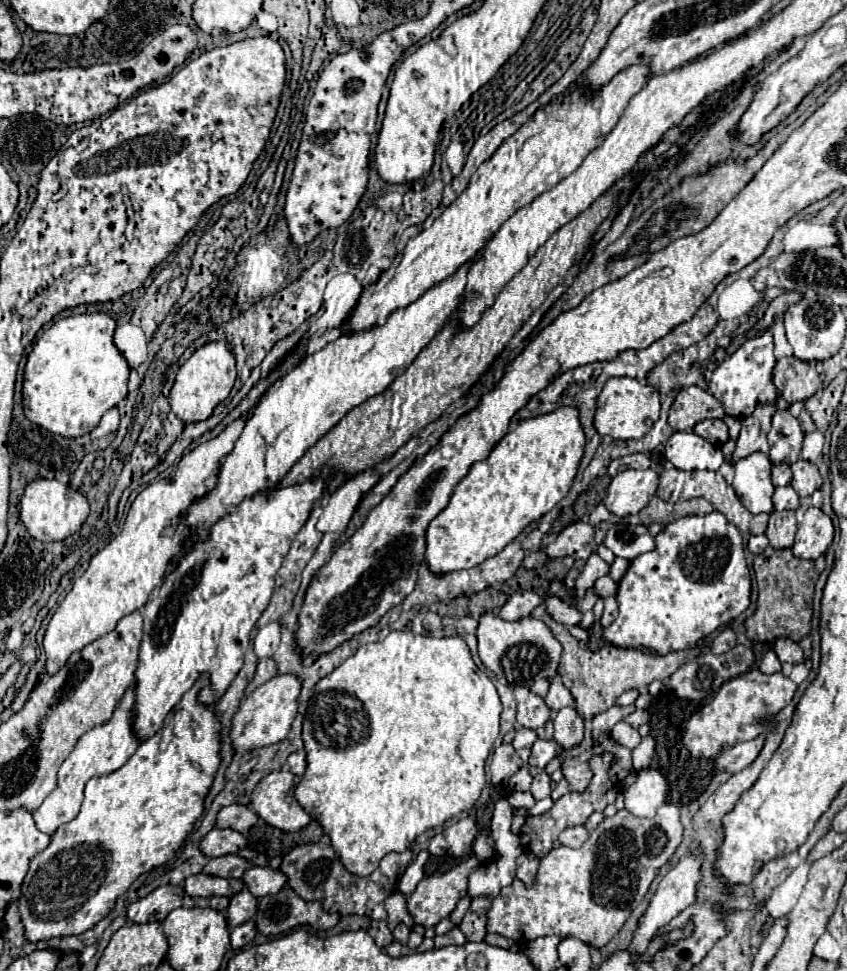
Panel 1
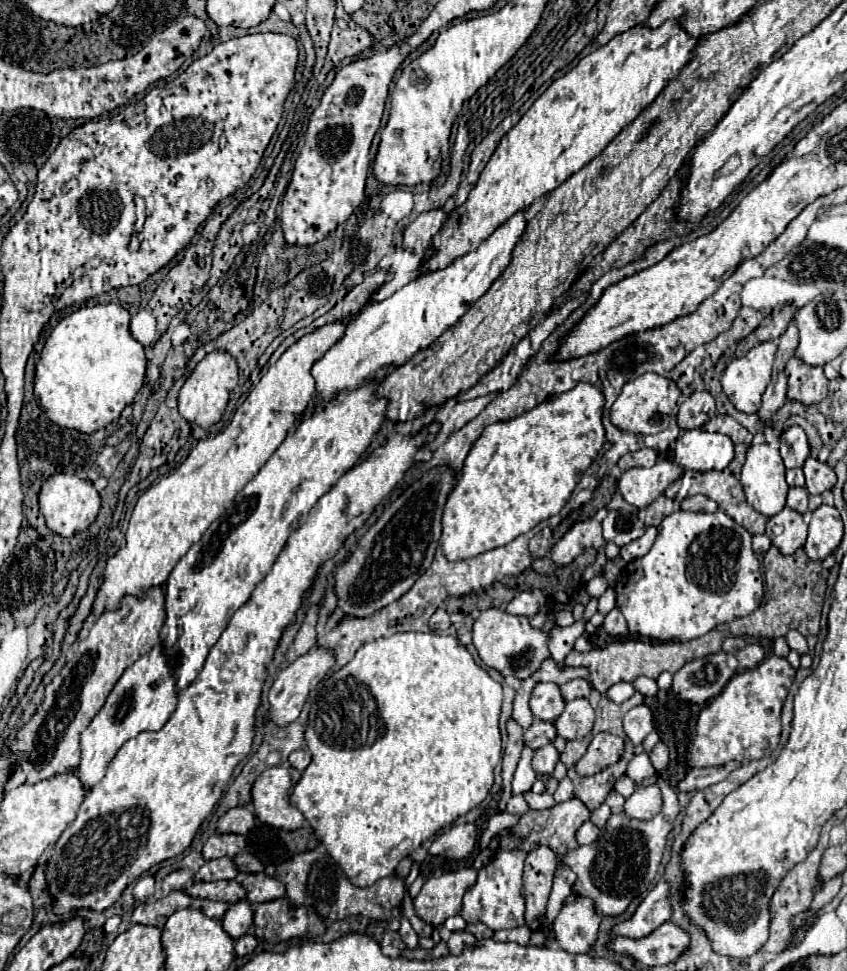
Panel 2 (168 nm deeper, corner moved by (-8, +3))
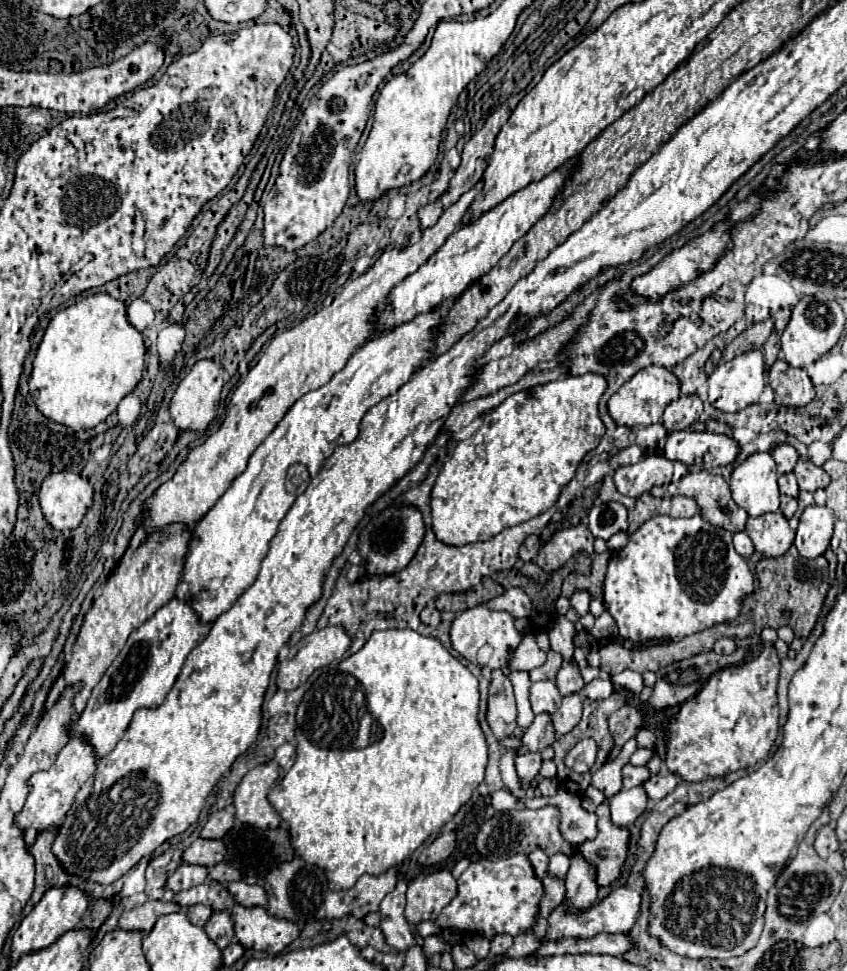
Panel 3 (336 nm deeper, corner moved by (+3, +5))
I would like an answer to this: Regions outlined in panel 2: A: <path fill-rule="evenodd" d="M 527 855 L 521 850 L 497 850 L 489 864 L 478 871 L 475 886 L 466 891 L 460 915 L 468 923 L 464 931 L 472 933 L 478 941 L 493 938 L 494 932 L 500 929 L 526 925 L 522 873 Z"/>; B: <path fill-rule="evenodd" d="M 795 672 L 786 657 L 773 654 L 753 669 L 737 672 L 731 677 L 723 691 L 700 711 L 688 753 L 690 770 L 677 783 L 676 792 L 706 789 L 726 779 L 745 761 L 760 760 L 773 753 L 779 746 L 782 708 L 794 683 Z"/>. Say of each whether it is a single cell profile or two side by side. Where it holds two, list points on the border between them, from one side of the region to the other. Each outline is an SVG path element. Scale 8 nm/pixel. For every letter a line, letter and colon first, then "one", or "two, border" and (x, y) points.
A: two, border (468, 924), (480, 921), (493, 932)
B: two, border (741, 763), (737, 760), (731, 760), (722, 766), (689, 768)

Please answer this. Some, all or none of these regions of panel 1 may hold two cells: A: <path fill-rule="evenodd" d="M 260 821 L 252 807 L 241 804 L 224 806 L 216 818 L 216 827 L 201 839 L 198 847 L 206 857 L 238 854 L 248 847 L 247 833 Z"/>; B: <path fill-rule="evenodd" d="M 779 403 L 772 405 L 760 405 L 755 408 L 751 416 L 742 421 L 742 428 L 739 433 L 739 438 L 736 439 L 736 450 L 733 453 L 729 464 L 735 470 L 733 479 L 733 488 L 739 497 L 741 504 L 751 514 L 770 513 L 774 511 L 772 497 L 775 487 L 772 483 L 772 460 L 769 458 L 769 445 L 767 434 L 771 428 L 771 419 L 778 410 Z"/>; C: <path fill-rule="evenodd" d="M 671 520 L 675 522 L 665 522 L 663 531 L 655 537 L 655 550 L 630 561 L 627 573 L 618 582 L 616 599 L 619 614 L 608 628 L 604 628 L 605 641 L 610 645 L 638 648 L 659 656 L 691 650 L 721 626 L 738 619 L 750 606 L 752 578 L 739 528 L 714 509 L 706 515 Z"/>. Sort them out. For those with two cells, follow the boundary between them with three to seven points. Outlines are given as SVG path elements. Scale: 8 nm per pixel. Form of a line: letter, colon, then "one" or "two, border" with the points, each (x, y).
A: two, border (216, 827), (229, 827), (246, 835)
B: two, border (767, 453), (760, 451), (749, 453), (732, 465)
C: one

